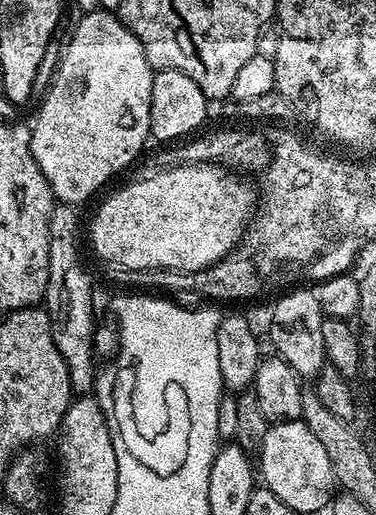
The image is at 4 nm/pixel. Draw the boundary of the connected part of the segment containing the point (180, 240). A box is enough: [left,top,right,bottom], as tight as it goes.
[92,163,258,272]

